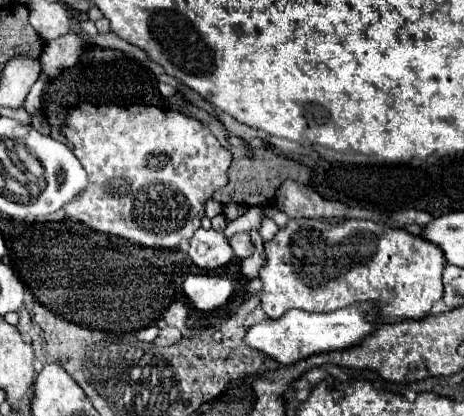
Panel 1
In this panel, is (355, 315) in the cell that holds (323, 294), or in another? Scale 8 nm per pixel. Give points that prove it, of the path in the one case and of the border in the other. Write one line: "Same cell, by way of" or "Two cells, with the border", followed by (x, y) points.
Two cells, with the border (288, 312), (288, 310), (298, 309), (314, 314), (329, 314), (330, 312), (349, 308), (353, 305), (369, 303), (372, 305), (369, 319), (376, 326)

